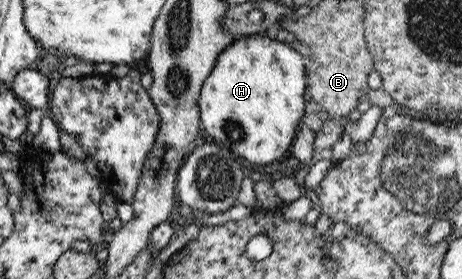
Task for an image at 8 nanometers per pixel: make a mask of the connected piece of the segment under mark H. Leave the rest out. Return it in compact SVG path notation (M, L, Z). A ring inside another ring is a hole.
M265 33L236 38L217 57L197 100L200 130L234 158L240 172L242 165L242 179L248 177L254 183L254 167L286 153L305 114L304 57ZM244 167L249 169L245 173Z

